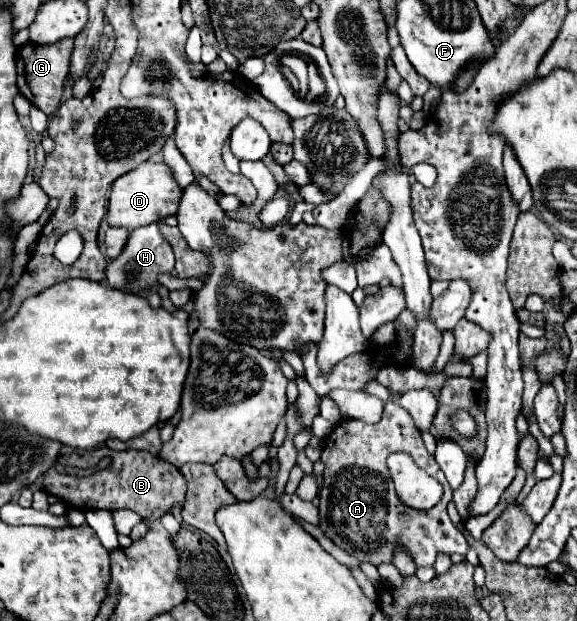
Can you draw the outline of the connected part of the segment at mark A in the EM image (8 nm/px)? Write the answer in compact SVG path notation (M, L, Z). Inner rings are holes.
M391 392L391 400L385 402L383 416L377 424L343 418L325 438L325 446L321 452L325 472L319 494L319 528L341 550L359 558L359 562L371 562L375 566L391 564L395 550L405 550L411 554L417 566L429 568L433 566L439 552L457 552L465 556L469 546L447 514L447 504L453 498L451 486L449 482L445 482L445 474L441 472L439 464L427 454L421 432L413 424L413 418L401 406L397 406L395 398L401 398L401 394ZM393 452L411 454L413 462L419 468L423 468L429 476L437 478L443 484L445 494L437 506L429 510L409 510L409 506L401 506L387 468L387 458Z

